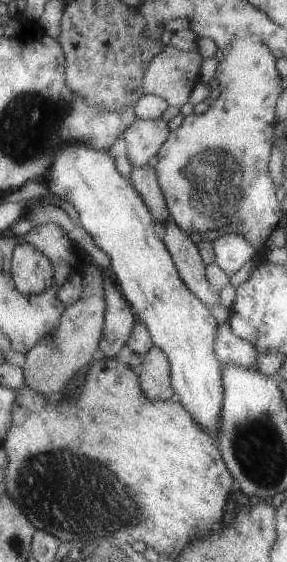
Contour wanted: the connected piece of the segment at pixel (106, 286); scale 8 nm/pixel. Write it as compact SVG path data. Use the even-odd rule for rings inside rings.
M105 273L103 277L103 293L106 312L98 352L102 354L100 358L114 359L118 351L127 344L137 318L110 273Z

